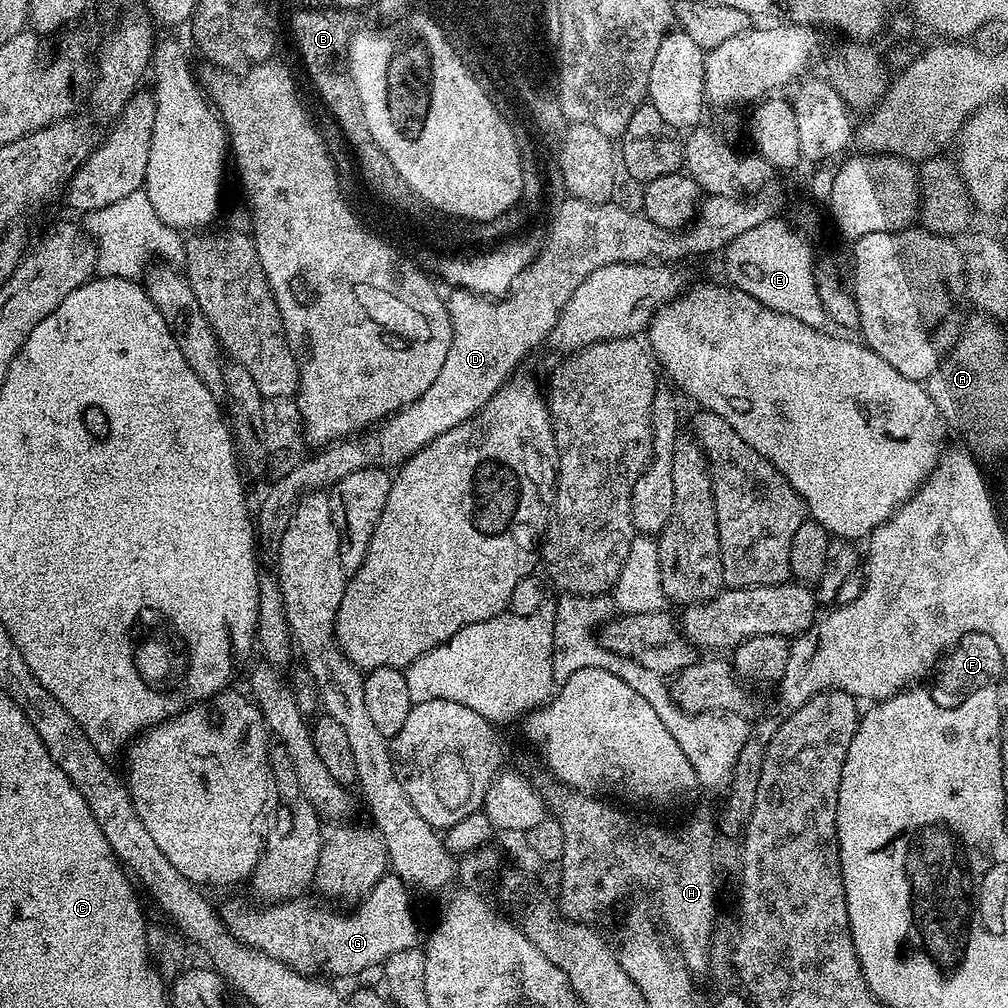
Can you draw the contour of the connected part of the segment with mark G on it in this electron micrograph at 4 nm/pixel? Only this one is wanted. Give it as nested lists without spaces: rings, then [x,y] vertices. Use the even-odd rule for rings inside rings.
[[[385,874],[378,881],[376,885],[368,892],[368,895],[359,901],[357,912],[352,912],[349,916],[343,916],[340,912],[331,912],[328,908],[319,908],[314,901],[309,898],[297,898],[294,900],[285,900],[283,902],[272,902],[267,906],[260,906],[264,908],[251,908],[248,904],[239,904],[236,900],[228,900],[224,904],[224,909],[220,908],[218,915],[224,922],[224,927],[228,929],[234,939],[241,940],[243,944],[247,944],[250,948],[257,948],[259,952],[265,952],[270,958],[274,958],[278,962],[282,962],[288,968],[292,968],[295,972],[301,974],[316,974],[316,971],[321,968],[328,976],[348,976],[351,972],[364,972],[367,968],[383,965],[384,961],[388,959],[390,954],[398,954],[398,950],[406,950],[407,948],[417,947],[416,941],[416,920],[412,917],[412,908],[408,905],[408,892],[403,880],[395,874]]]

